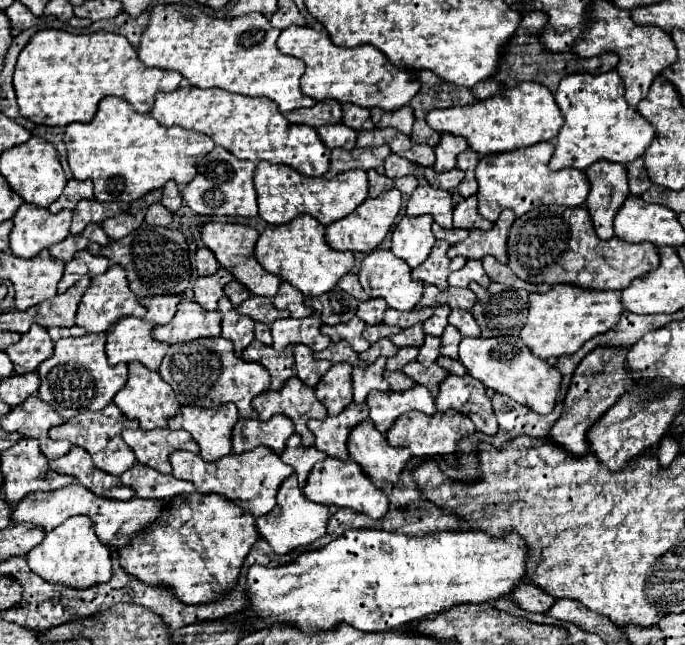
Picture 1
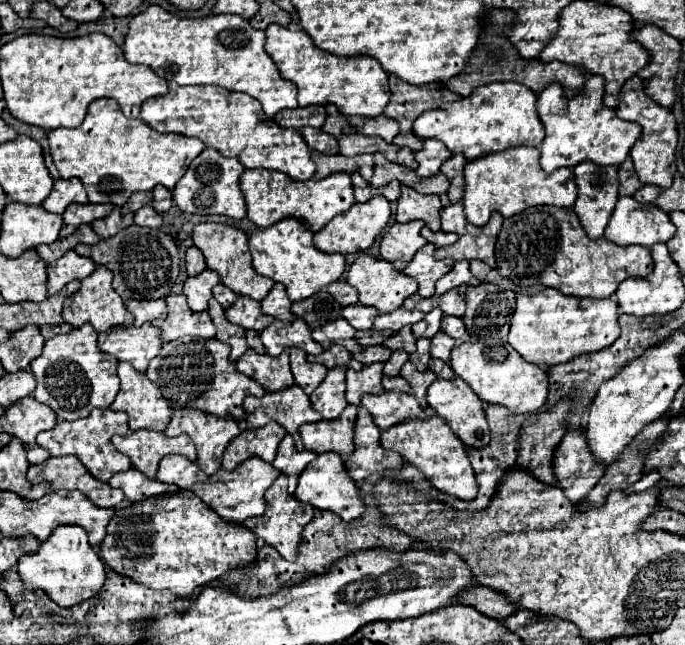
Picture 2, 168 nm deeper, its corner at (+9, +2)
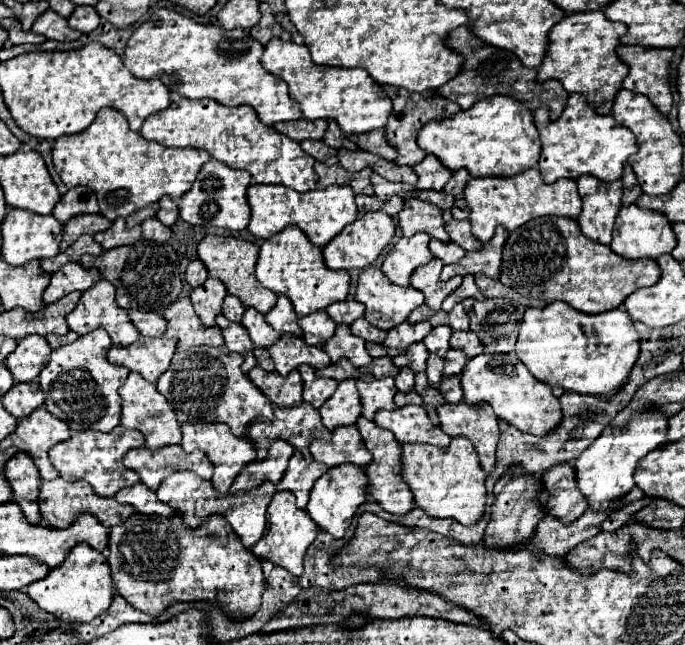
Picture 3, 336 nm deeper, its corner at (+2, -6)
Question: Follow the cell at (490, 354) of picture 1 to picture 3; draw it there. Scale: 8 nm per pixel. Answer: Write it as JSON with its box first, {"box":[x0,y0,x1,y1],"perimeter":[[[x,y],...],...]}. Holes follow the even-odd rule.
{"box":[461,353,561,437],"perimeter":[[[481,353],[475,359],[469,359],[461,375],[461,385],[465,403],[491,405],[501,421],[517,427],[523,433],[545,437],[561,423],[561,405],[559,399],[551,393],[551,387],[545,383],[537,383],[537,379],[533,379],[533,375],[525,371],[525,365],[515,357],[509,359],[501,353]]]}

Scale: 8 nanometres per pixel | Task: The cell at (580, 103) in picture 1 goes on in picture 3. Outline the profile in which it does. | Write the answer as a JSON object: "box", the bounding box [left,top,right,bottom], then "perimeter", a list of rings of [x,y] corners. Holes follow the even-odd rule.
{"box":[533,93,637,183],"perimeter":[[[573,93],[557,121],[549,121],[549,107],[539,107],[533,113],[533,121],[541,135],[541,159],[539,171],[545,183],[555,183],[557,179],[577,179],[581,175],[593,175],[605,183],[621,179],[623,165],[637,151],[635,135],[619,125],[613,115],[599,115],[587,105],[585,95]]]}

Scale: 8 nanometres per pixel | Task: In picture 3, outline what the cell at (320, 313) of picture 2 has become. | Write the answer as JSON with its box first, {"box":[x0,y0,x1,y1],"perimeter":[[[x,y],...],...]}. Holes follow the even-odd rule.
{"box":[299,311,335,345],"perimeter":[[[317,311],[317,313],[311,313],[311,315],[305,315],[305,317],[299,317],[299,327],[303,329],[303,339],[305,343],[309,345],[323,345],[325,339],[333,337],[333,331],[335,331],[335,323],[333,319],[325,313],[325,311]]]}

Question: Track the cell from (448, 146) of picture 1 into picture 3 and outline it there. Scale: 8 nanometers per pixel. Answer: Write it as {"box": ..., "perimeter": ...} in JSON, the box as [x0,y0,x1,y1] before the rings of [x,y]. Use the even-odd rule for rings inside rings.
{"box":[413,155,451,191],"perimeter":[[[427,155],[421,163],[413,165],[413,171],[419,177],[417,189],[433,189],[433,191],[441,191],[445,187],[445,183],[451,179],[451,173],[447,167],[441,165],[441,161],[435,155]]]}

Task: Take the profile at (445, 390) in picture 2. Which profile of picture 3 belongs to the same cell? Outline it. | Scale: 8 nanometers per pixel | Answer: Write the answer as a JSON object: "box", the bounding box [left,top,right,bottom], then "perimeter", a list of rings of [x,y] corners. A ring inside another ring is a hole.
{"box":[437,403,501,473],"perimeter":[[[445,403],[437,407],[437,415],[441,421],[441,429],[449,437],[461,435],[475,445],[481,459],[481,467],[485,469],[485,473],[491,473],[495,467],[495,451],[501,433],[499,419],[493,415],[491,407]]]}

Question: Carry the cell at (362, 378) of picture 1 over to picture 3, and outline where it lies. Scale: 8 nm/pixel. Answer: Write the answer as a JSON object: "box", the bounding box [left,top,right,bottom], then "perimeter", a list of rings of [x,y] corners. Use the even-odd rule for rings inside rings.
{"box":[357,377,397,419],"perimeter":[[[391,377],[385,379],[373,379],[373,381],[357,381],[357,389],[361,395],[361,403],[363,403],[363,417],[373,419],[375,413],[379,409],[395,409],[393,397],[397,393],[395,389],[395,381]]]}

